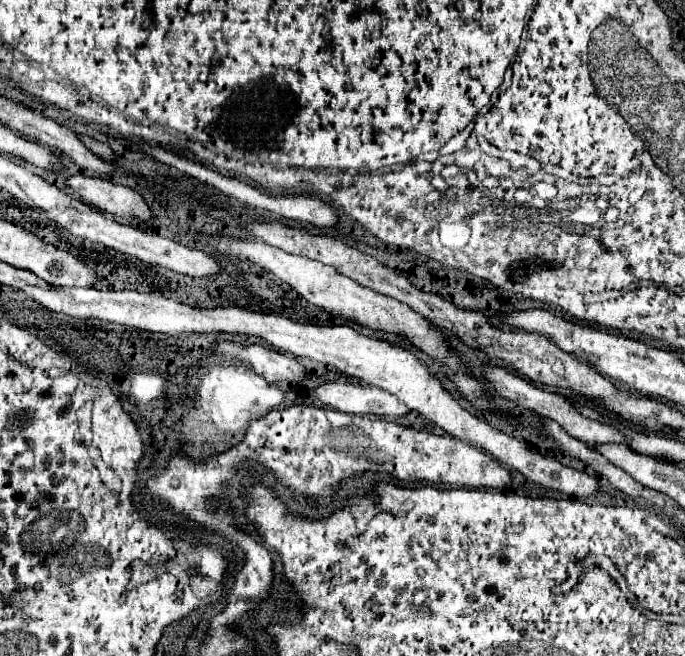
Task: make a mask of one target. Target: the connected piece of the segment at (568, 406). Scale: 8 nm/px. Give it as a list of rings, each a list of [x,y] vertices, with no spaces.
[[[486,365],[486,379],[488,383],[492,385],[492,389],[502,395],[504,399],[510,399],[514,401],[516,405],[524,407],[524,409],[532,409],[536,411],[540,417],[546,417],[546,419],[552,419],[556,421],[566,433],[570,433],[572,437],[576,437],[578,441],[584,441],[584,443],[590,443],[590,445],[606,445],[606,443],[622,443],[622,445],[628,445],[630,447],[630,439],[626,439],[622,435],[622,431],[618,431],[614,425],[604,425],[596,419],[590,419],[590,417],[584,417],[566,397],[558,395],[558,393],[550,393],[550,391],[542,391],[538,387],[534,387],[532,383],[528,383],[526,379],[522,379],[520,375],[514,375],[512,371],[504,369],[504,367],[490,367]]]

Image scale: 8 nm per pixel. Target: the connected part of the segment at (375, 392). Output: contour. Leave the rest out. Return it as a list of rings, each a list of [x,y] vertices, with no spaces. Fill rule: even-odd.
[[[324,383],[314,389],[314,395],[328,407],[354,413],[354,415],[378,415],[378,417],[402,417],[408,413],[394,395],[374,385],[352,385],[352,383]]]

